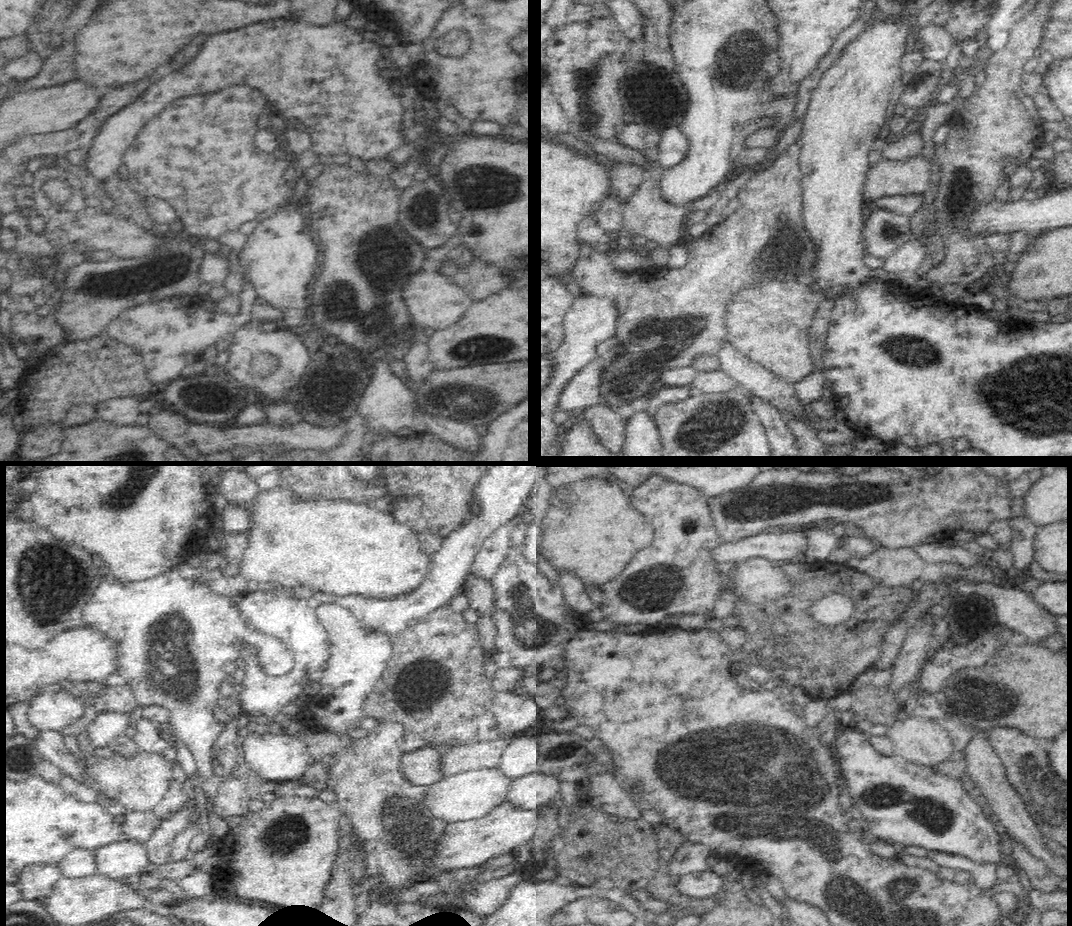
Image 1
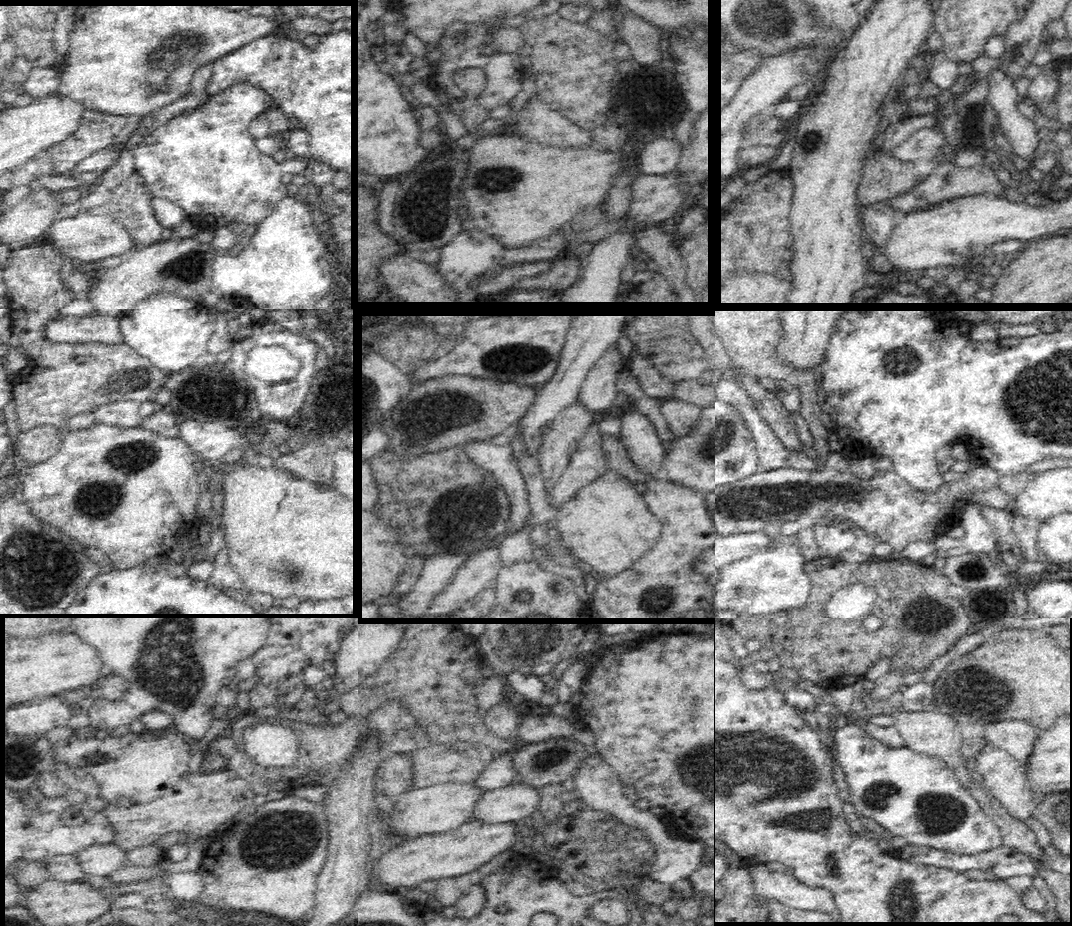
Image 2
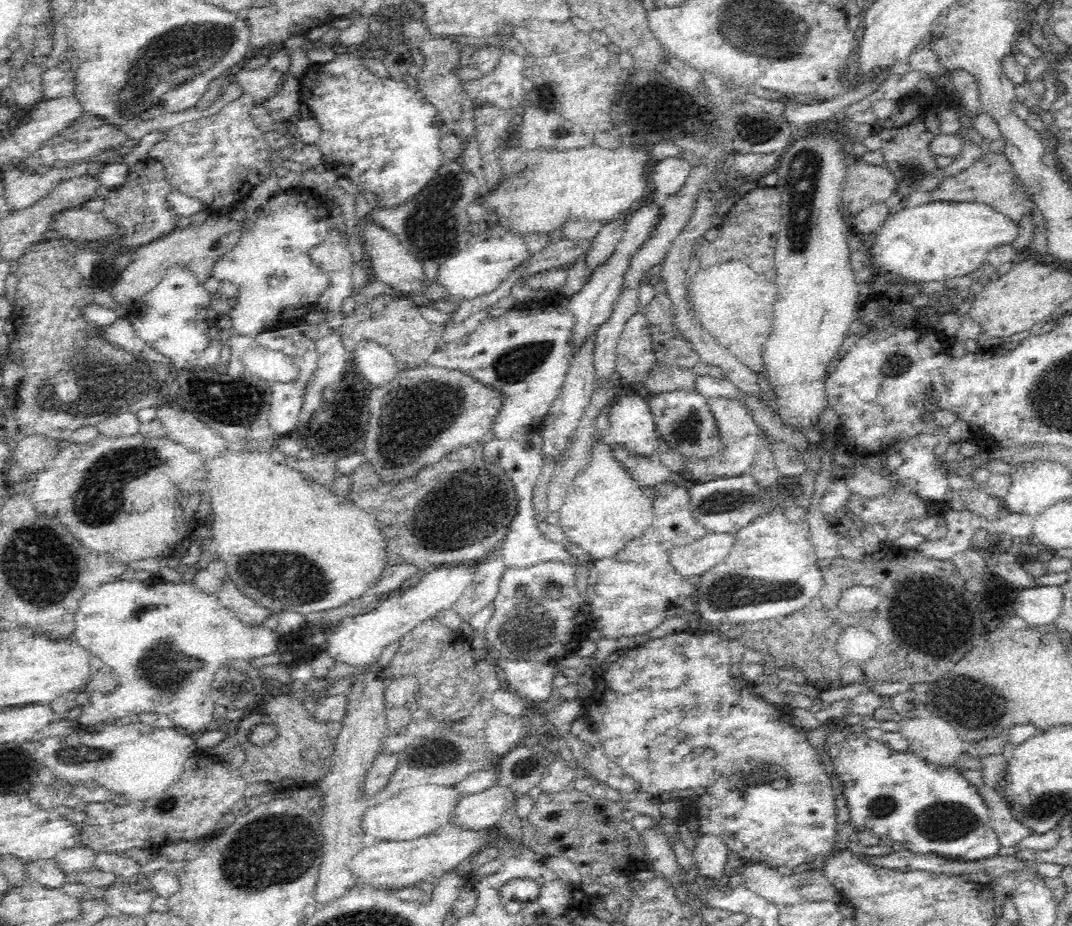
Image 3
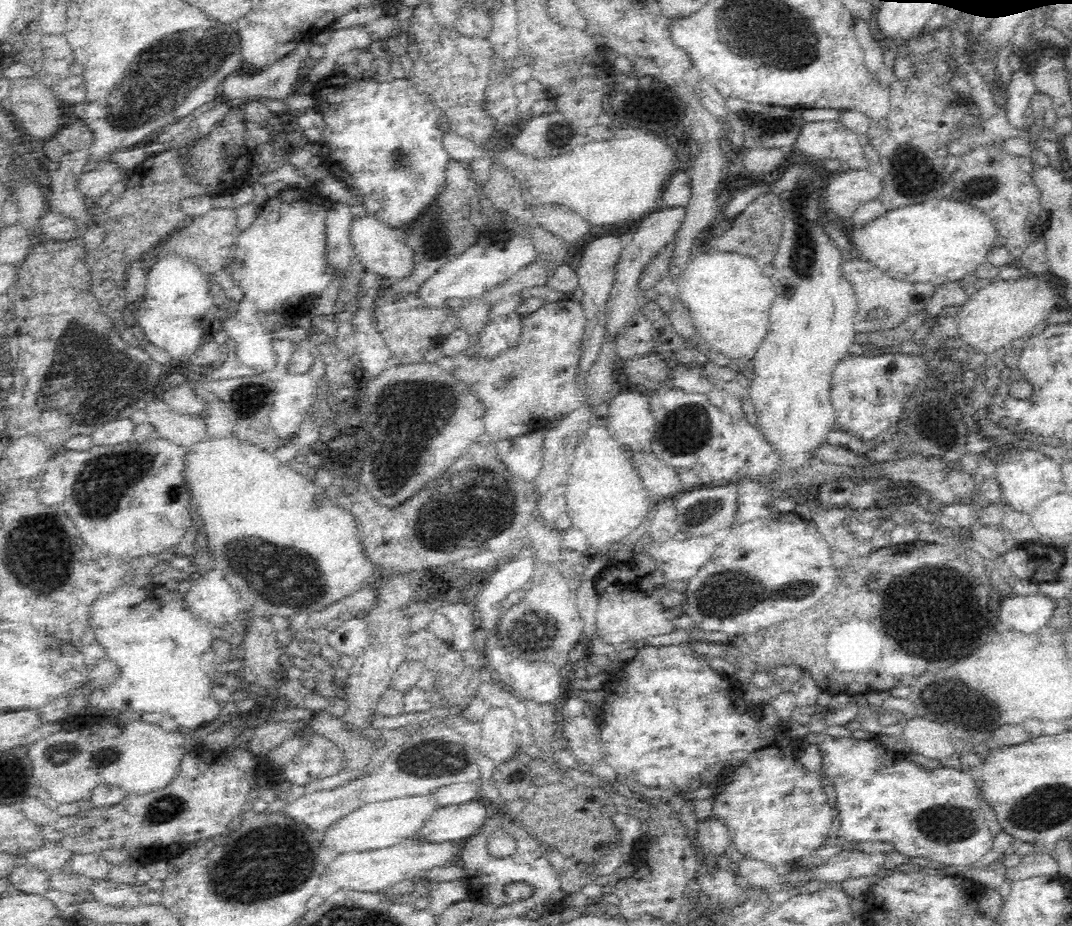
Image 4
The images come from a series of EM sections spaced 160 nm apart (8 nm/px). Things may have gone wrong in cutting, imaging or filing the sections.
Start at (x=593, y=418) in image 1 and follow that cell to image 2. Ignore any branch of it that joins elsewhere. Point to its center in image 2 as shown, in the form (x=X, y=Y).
(x=618, y=458)

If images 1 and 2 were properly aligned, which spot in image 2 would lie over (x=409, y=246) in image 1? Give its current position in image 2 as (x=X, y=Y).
(x=411, y=241)

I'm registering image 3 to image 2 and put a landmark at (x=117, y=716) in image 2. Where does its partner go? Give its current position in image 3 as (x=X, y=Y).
(x=112, y=716)

